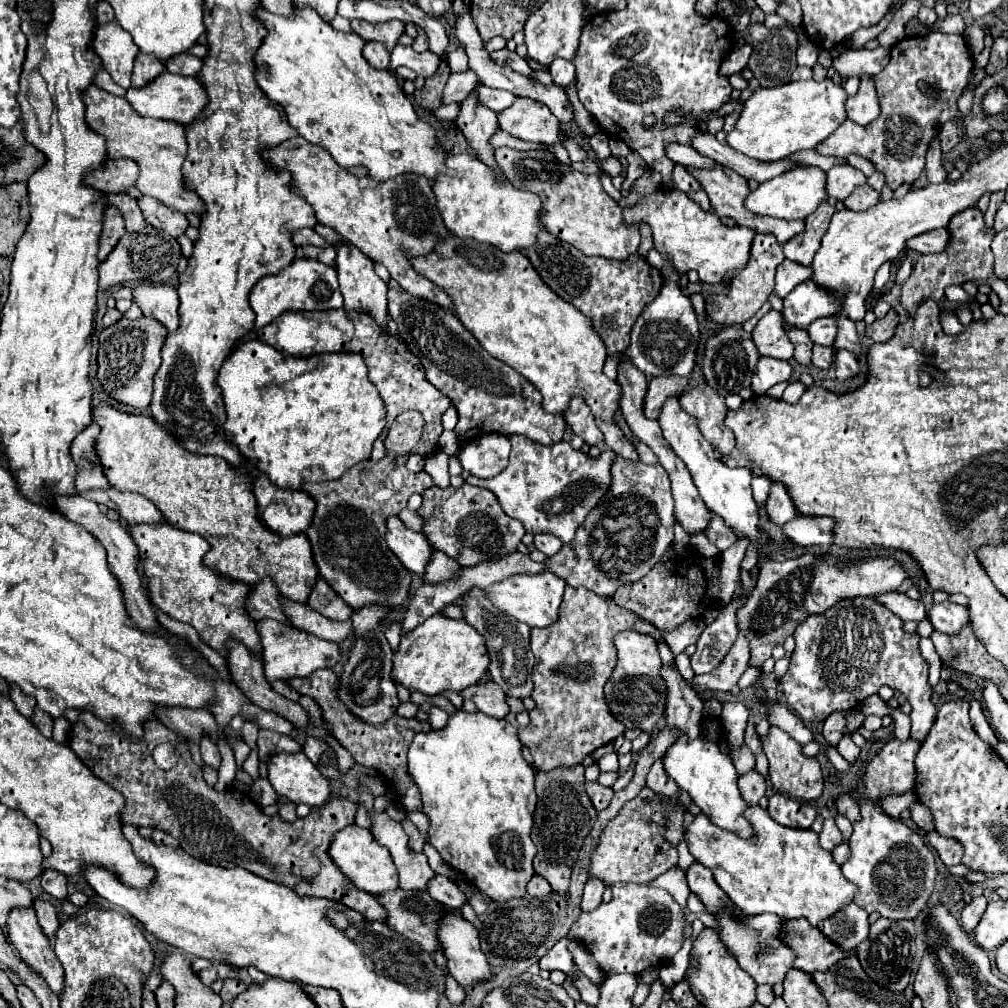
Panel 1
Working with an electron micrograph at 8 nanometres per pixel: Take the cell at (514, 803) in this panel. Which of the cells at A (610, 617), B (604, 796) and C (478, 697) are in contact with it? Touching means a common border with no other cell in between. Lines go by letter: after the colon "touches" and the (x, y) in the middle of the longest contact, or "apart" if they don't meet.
A: touches (518, 736)
B: apart
C: touches (491, 715)

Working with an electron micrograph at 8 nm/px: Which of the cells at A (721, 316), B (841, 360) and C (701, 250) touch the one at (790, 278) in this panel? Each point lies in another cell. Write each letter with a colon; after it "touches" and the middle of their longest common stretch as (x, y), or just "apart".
A: touches (774, 275)
B: apart
C: apart

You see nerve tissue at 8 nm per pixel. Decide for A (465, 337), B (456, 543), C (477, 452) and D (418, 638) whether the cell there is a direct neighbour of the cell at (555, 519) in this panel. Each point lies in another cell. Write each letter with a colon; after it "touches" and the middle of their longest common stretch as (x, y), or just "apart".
A: touches (534, 440)
B: touches (499, 504)
C: touches (503, 469)
D: apart

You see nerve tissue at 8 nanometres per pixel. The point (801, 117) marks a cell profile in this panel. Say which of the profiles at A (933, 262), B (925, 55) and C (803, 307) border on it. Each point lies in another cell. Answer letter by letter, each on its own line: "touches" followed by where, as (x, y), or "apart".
A: apart
B: touches (831, 134)
C: apart

